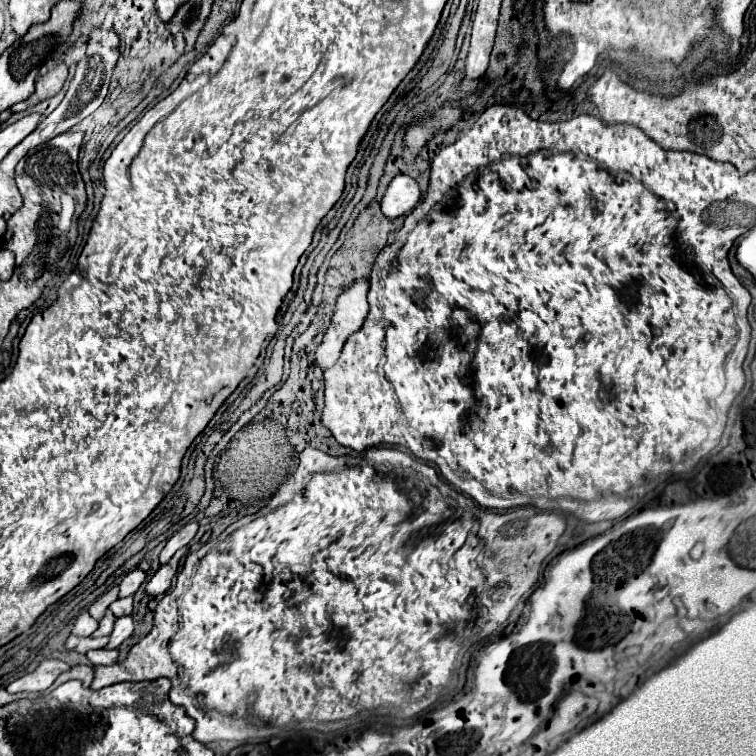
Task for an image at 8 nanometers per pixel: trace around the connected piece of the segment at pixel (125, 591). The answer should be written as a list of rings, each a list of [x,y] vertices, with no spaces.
[[[134,569],[134,571],[130,571],[124,579],[122,579],[122,583],[120,583],[120,597],[128,597],[128,595],[134,595],[136,593],[136,589],[144,583],[144,579],[146,579],[146,573],[142,571],[142,569]]]

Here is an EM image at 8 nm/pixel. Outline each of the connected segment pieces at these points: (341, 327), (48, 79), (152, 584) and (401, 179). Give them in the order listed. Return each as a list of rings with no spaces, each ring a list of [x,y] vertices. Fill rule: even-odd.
[[[360,277],[352,283],[350,289],[346,289],[336,299],[336,311],[332,323],[326,329],[326,335],[316,349],[316,363],[322,369],[328,369],[336,363],[348,335],[352,335],[356,329],[362,327],[368,315],[368,291],[370,291],[370,279]]]
[[[58,63],[56,67],[52,67],[46,75],[42,75],[42,77],[36,81],[36,91],[34,91],[26,101],[20,101],[20,103],[12,105],[12,111],[14,111],[14,113],[26,111],[26,109],[34,107],[36,103],[54,97],[54,95],[64,87],[66,77],[68,77],[68,65],[66,65],[66,63]]]
[[[182,547],[180,551],[176,551],[174,557],[152,575],[152,579],[150,579],[148,585],[146,585],[146,593],[148,593],[148,595],[164,595],[164,593],[168,591],[168,587],[170,587],[170,583],[172,583],[172,577],[176,575],[178,563],[180,563],[180,559],[182,559],[184,553],[186,553],[186,547]]]
[[[398,175],[388,185],[380,209],[388,219],[398,219],[400,215],[412,211],[420,201],[420,187],[410,175]]]

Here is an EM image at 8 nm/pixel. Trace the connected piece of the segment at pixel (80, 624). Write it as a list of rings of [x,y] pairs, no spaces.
[[[82,611],[75,619],[72,627],[72,635],[78,637],[88,637],[98,629],[98,621],[94,621],[92,617],[88,617],[88,611]]]

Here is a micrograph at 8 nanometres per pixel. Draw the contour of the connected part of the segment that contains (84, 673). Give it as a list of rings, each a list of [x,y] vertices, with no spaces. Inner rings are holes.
[[[76,665],[72,667],[70,671],[64,671],[60,677],[58,677],[58,685],[70,681],[70,679],[78,679],[82,683],[90,683],[92,681],[92,667],[88,665]]]

